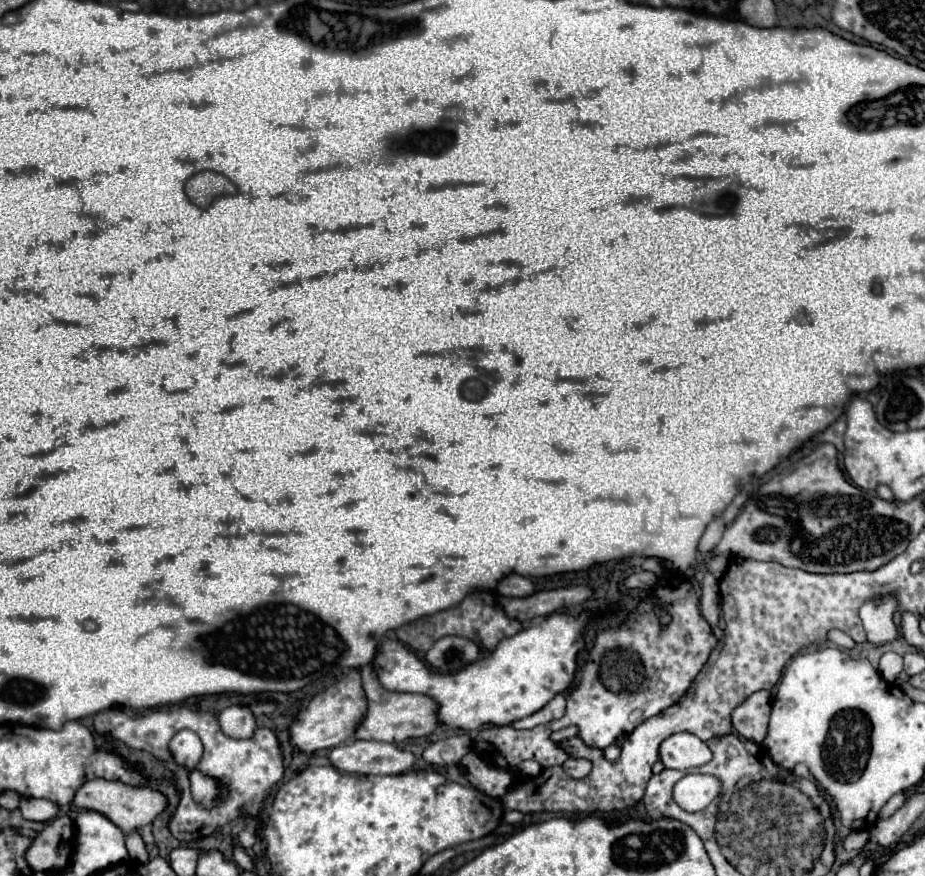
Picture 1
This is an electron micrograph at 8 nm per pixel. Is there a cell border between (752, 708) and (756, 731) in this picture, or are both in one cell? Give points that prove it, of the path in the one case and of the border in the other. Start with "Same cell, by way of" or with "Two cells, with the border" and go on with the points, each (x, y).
Same cell, by way of (757, 722)

